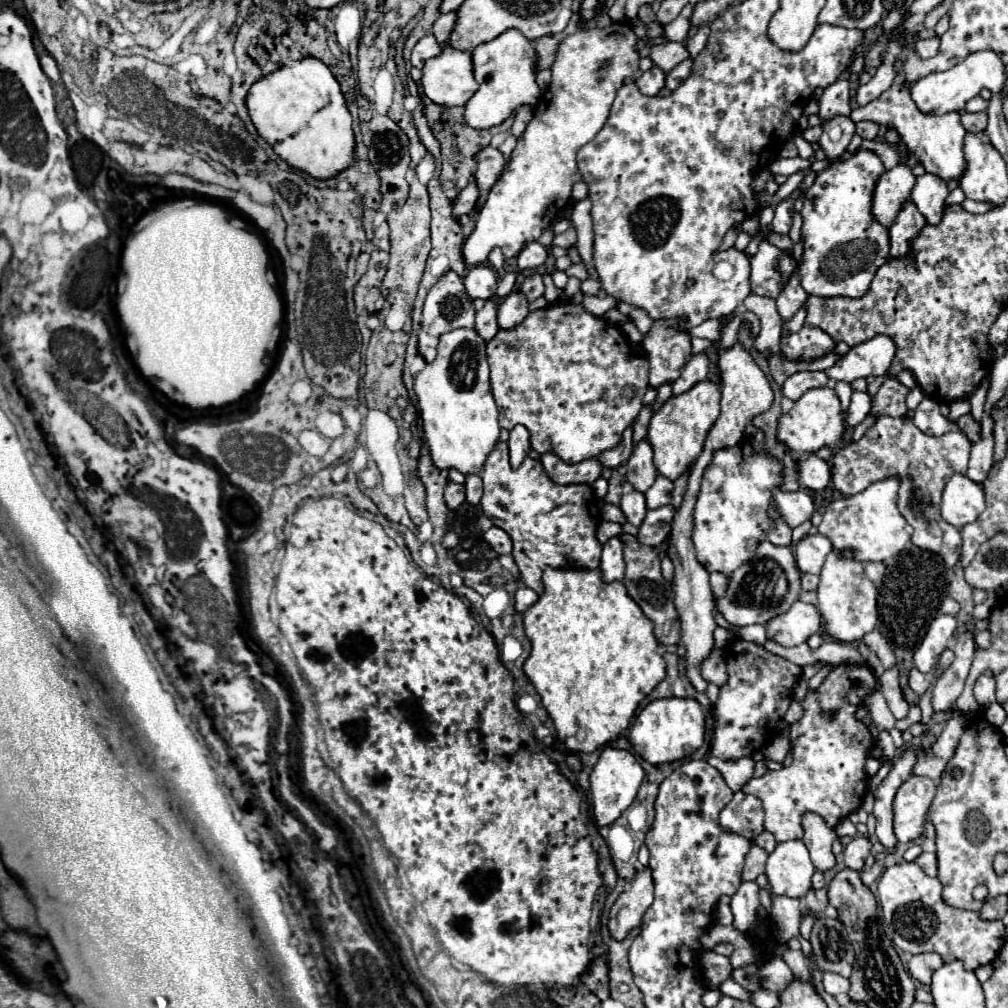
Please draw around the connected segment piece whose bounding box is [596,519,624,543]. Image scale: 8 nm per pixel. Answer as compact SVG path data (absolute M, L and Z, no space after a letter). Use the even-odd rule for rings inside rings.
M602 519L602 521L600 521L600 527L598 527L598 533L596 533L596 537L598 537L598 541L600 541L600 543L604 543L604 541L608 541L612 535L620 535L620 533L624 535L624 529L622 529L622 525Z

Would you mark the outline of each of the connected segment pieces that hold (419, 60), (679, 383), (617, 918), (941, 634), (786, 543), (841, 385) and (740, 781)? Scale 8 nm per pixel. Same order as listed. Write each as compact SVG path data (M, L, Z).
M426 35L416 43L416 47L412 51L412 65L414 67L424 67L424 63L430 57L440 55L440 51L442 51L442 47L440 47L440 43L436 43L436 37L434 35Z
M704 351L692 355L690 361L684 365L682 375L672 383L672 391L674 393L684 393L692 385L704 381L706 375L708 375L708 371L710 371L710 359L708 359L708 355Z
M644 867L626 891L618 897L618 901L610 909L610 933L614 939L624 939L630 929L642 923L642 915L652 905L654 887L652 887L652 869Z
M938 615L930 623L928 633L924 635L924 641L920 643L920 647L914 653L916 669L920 669L922 673L932 671L936 667L936 663L938 663L940 653L950 645L954 633L956 633L956 617Z
M772 507L772 515L776 519L774 529L768 533L768 541L776 547L790 547L792 545L792 529L784 523L784 519L778 515L776 507Z
M836 381L836 387L834 387L834 391L836 391L836 395L840 397L840 401L842 401L842 407L844 407L844 409L848 409L850 395L852 395L852 387L850 387L850 383L846 383L846 381Z
M708 755L706 761L722 773L726 785L732 791L740 791L744 787L744 783L754 775L754 759L752 757L744 757L738 761L734 761L734 759L724 761L724 759L716 759L714 755Z

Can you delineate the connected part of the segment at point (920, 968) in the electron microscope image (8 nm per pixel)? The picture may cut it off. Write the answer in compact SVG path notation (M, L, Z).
M920 953L920 955L914 955L910 959L908 969L910 969L910 975L914 979L918 979L924 985L930 985L934 971L938 971L942 965L944 965L944 961L940 959L940 955L936 955L936 953Z

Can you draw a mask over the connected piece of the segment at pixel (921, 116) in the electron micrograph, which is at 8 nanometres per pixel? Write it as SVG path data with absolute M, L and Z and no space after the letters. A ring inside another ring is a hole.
M896 61L896 79L894 79L892 87L888 91L884 91L876 101L868 103L866 107L856 107L850 113L850 119L856 123L862 119L870 119L870 121L876 121L878 125L896 127L900 139L922 161L926 171L942 177L944 181L960 179L960 175L964 171L962 143L964 143L964 135L966 135L966 131L960 123L960 113L958 111L944 113L944 115L922 113L916 107L916 103L912 103L912 97L908 95L908 87L910 87L910 83L906 83L906 79L904 79L904 65L900 61Z

